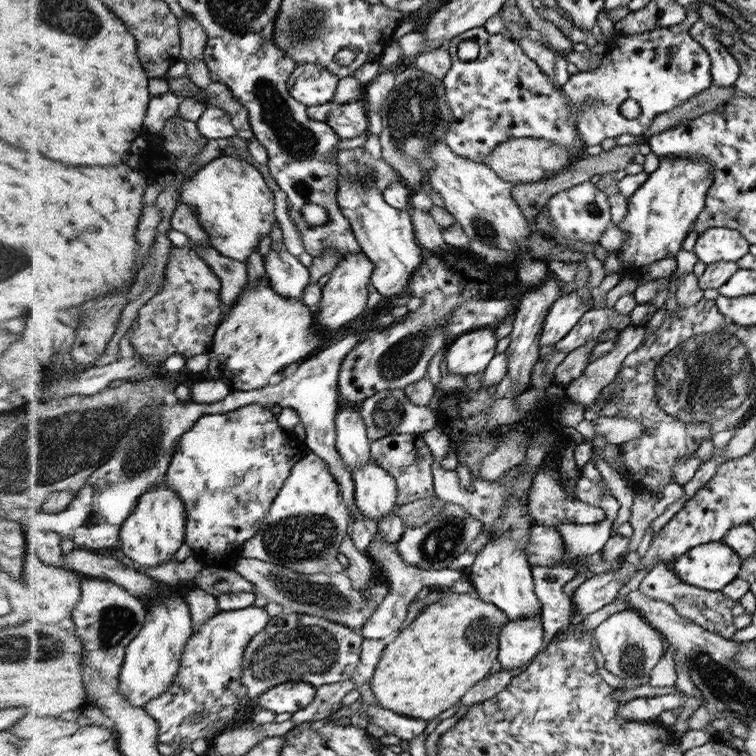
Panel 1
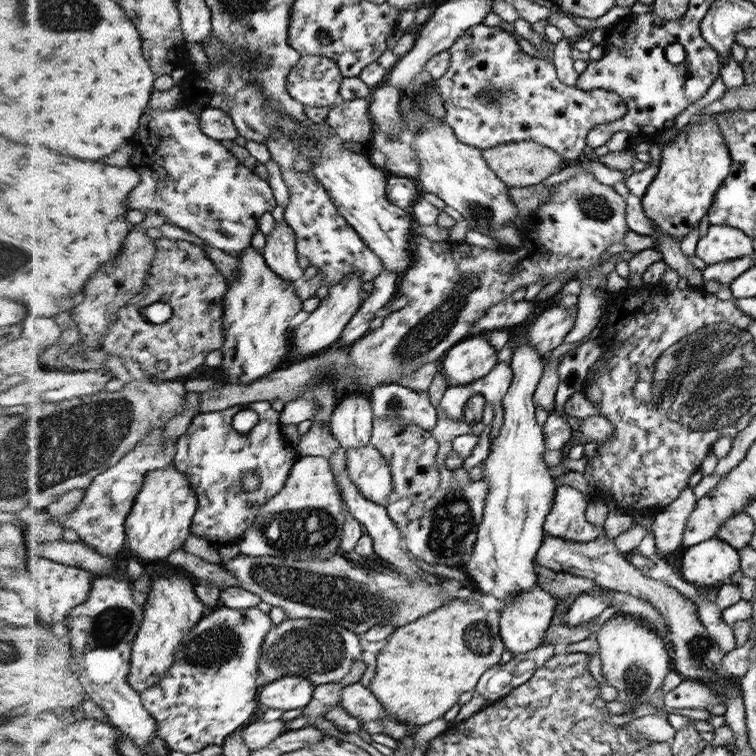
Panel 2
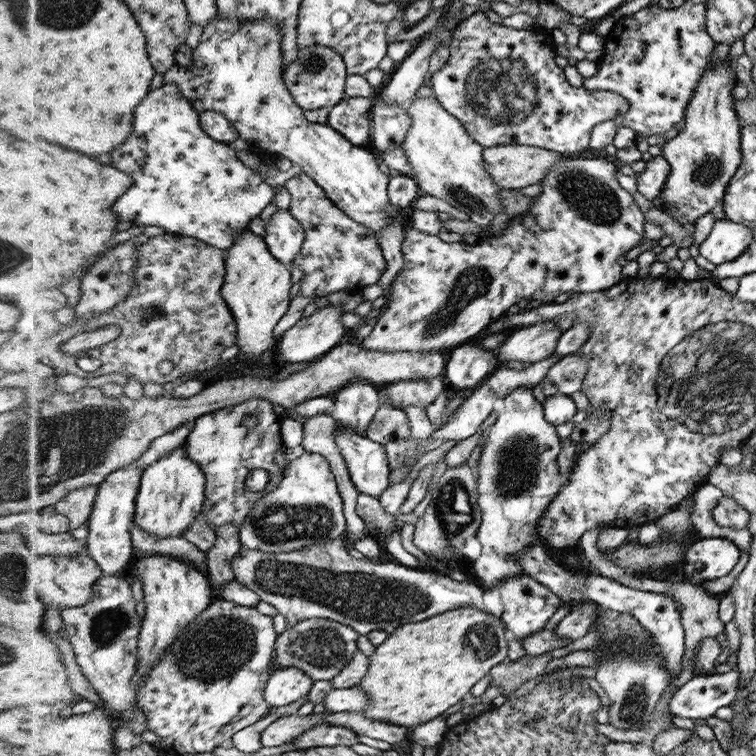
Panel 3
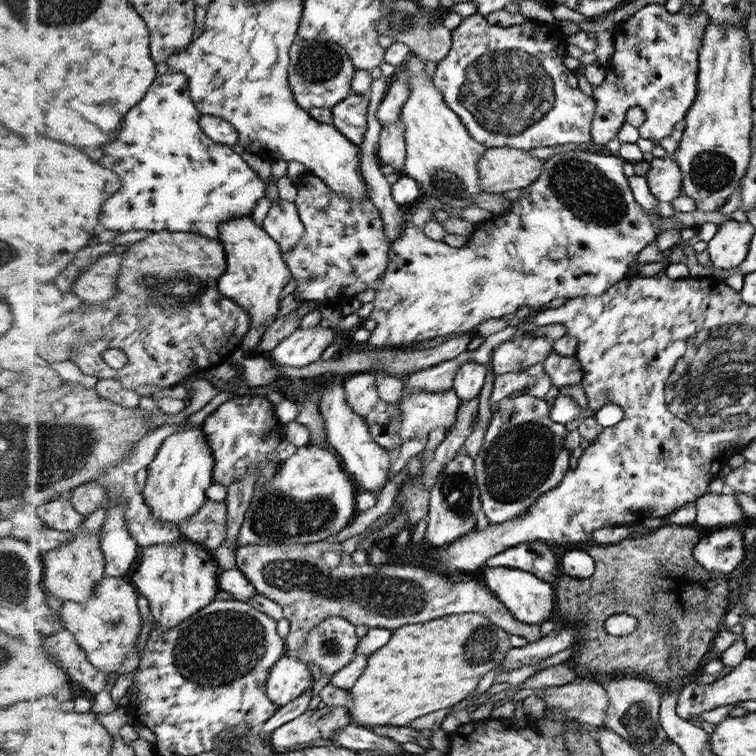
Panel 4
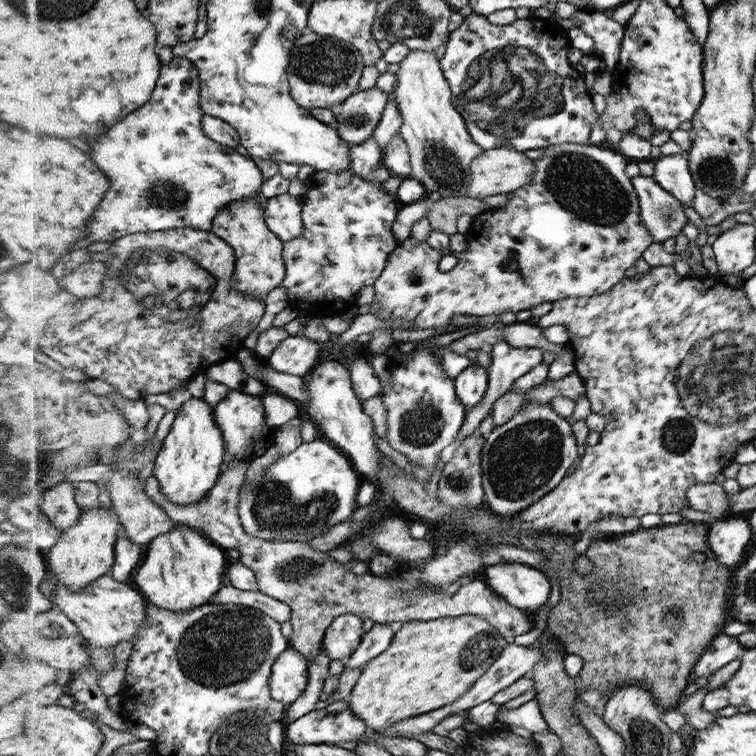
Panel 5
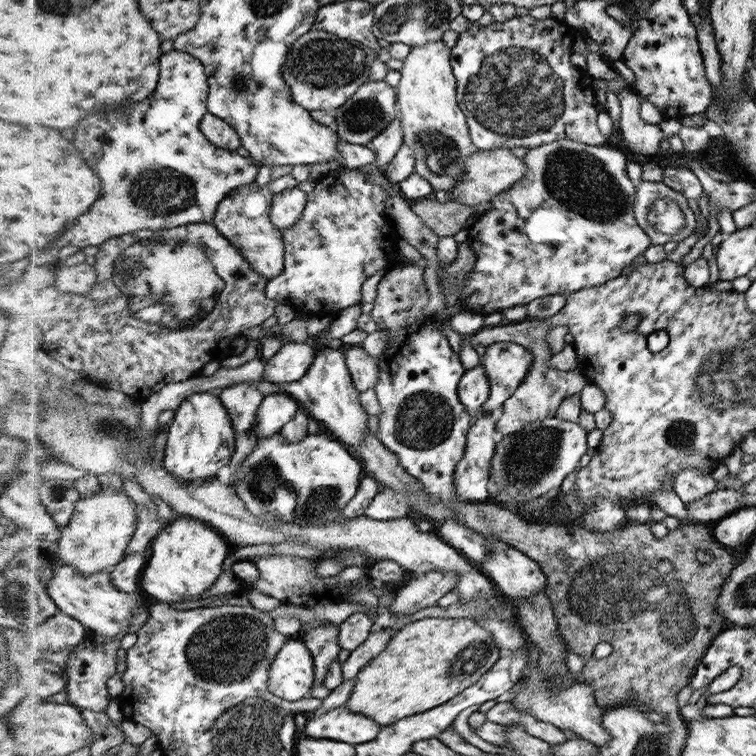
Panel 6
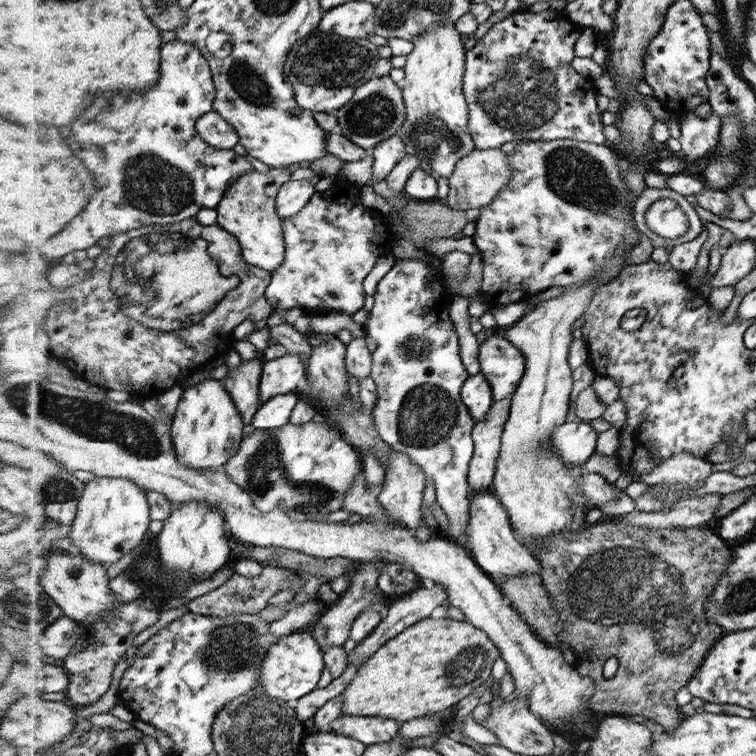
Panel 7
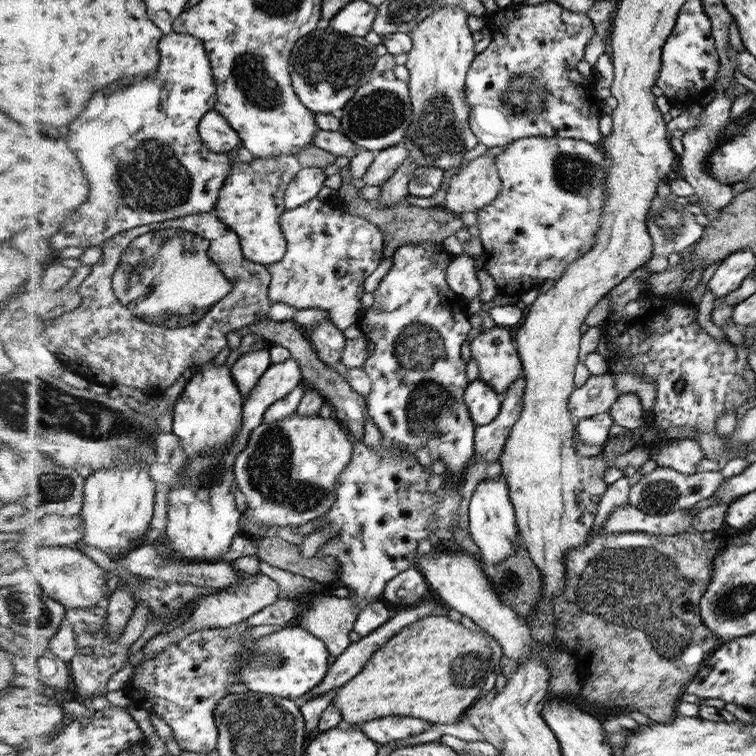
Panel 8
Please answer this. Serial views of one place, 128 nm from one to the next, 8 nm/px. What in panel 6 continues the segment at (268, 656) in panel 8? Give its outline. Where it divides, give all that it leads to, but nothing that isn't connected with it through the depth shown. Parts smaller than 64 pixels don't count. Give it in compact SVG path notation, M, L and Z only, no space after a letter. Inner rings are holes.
M301 637L288 640L271 668L270 691L284 700L300 700L309 696L316 680L316 668L311 649Z

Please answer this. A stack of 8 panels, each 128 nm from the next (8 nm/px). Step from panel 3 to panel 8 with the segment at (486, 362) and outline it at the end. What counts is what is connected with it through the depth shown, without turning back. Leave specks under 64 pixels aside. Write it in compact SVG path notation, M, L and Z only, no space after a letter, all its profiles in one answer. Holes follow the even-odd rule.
M480 378L467 384L466 398L472 421L477 426L491 424L494 422L494 418L500 414L500 408L502 408L501 395Z

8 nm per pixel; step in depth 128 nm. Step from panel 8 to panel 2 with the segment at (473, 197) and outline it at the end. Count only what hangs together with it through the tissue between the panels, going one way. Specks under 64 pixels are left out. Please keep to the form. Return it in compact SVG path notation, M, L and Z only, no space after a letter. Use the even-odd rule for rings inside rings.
M533 140L504 143L498 147L484 150L482 155L497 176L500 176L504 184L507 184L508 188L526 188L541 183L548 176L552 176L554 172L558 172L562 168L562 162L565 159L554 149L538 144Z

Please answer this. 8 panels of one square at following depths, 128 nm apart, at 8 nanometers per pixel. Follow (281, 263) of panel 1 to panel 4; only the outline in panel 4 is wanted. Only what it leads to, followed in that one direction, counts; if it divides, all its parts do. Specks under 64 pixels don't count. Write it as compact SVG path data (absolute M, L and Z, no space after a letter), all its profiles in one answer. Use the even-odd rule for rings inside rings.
M281 199L276 201L266 217L264 228L276 239L283 253L292 251L306 231L299 217L298 206Z

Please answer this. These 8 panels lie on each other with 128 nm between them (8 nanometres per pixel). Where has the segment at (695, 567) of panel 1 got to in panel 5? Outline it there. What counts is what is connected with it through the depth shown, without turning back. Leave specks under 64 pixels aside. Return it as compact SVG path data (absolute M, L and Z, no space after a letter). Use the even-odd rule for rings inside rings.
M731 517L717 519L711 526L711 551L715 553L716 560L727 566L738 565L742 560L748 542L752 540L752 530L744 517Z

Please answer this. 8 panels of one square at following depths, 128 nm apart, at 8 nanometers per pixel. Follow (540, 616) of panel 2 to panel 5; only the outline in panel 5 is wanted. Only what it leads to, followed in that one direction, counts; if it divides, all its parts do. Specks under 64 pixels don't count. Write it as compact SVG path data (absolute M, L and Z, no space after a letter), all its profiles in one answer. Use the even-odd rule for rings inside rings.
M503 562L484 567L484 581L506 603L527 615L535 615L548 602L551 580L529 564Z

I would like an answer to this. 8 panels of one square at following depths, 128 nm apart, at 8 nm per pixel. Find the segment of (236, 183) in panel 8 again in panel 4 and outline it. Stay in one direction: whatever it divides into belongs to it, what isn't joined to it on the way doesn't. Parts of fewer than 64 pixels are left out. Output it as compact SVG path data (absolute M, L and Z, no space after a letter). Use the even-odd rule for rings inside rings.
M253 216L227 220L221 226L221 238L227 248L229 267L220 279L220 292L241 304L253 318L253 326L274 325L280 310L282 290L290 282L291 269L283 259L282 248L276 239L260 226Z

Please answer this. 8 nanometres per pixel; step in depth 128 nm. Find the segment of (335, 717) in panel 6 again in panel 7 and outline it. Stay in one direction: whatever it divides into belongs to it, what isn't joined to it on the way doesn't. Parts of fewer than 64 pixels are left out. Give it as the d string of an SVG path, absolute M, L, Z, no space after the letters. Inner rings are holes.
M340 715L330 724L330 731L354 740L363 741L366 745L385 743L392 740L399 731L400 722L374 718L374 716Z

